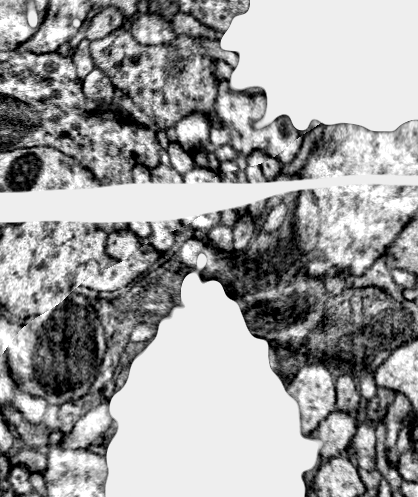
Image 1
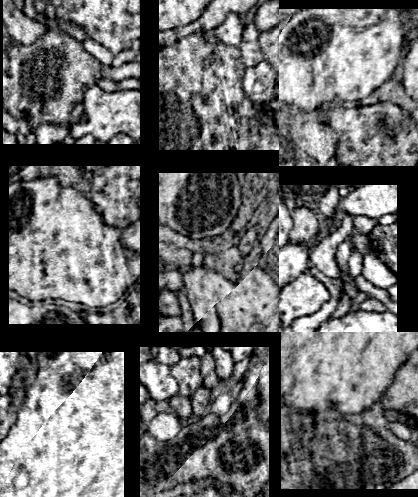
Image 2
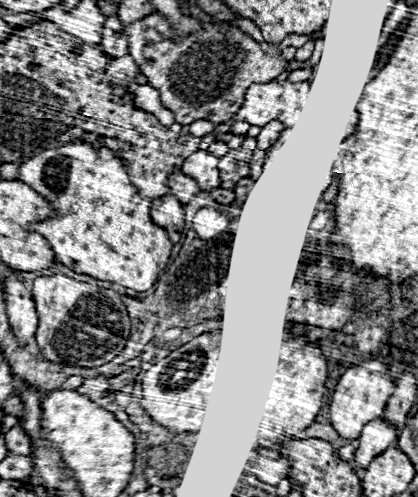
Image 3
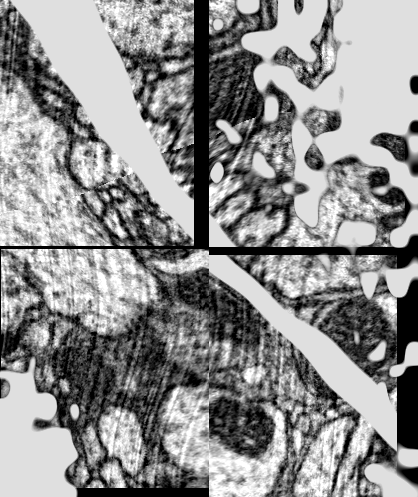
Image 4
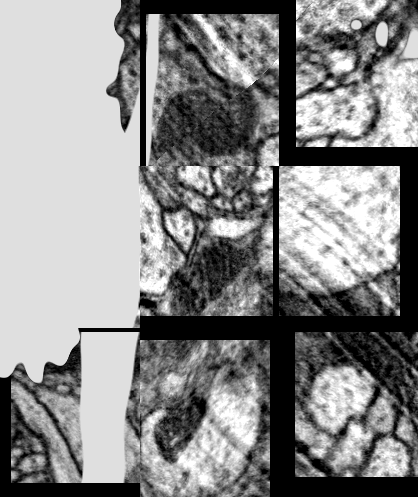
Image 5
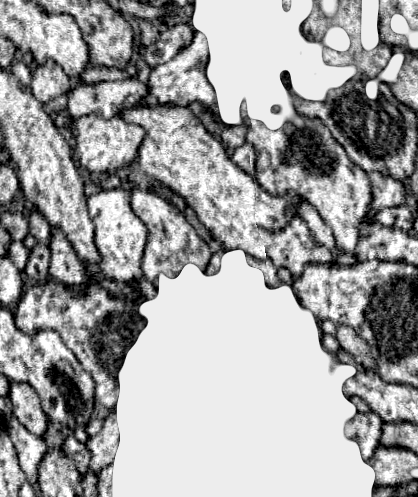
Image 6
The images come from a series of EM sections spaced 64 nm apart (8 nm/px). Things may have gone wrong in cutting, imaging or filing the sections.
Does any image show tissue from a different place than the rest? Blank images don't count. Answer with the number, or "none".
6

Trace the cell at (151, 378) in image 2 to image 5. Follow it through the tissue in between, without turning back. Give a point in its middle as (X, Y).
(198, 177)

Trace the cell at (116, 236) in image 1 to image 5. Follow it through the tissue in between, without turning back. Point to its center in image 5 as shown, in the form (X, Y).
(183, 227)

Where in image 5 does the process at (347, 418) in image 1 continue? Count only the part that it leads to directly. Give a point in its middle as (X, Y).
(354, 446)

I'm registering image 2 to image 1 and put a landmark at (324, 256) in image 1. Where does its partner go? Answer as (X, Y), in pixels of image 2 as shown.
(315, 384)

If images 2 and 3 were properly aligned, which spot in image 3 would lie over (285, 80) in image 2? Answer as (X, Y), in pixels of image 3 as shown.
(167, 401)

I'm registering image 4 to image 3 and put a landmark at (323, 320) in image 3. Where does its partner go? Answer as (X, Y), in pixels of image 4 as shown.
(166, 354)

